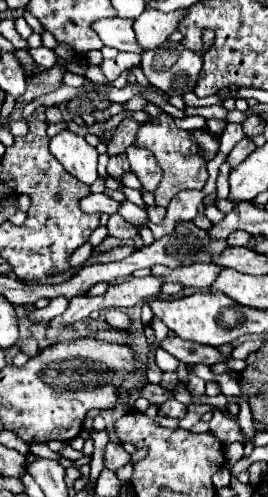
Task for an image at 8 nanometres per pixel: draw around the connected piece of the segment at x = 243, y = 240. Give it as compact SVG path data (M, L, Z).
M236 231L236 233L232 233L230 237L228 237L228 245L230 247L234 247L234 245L242 245L242 247L252 247L252 237L248 235L248 233L244 233L244 231Z

